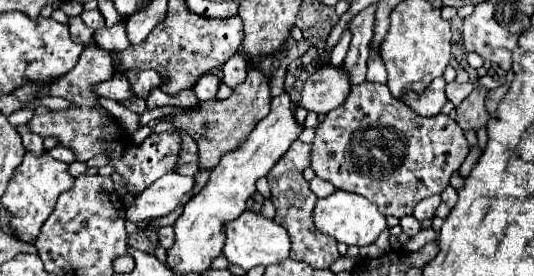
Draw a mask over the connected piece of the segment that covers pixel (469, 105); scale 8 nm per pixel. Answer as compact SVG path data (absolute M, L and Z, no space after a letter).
M475 85L475 91L469 95L469 99L465 99L459 107L457 107L457 123L461 129L481 129L487 127L489 121L489 113L485 107L485 97L489 91L481 91L481 85Z

